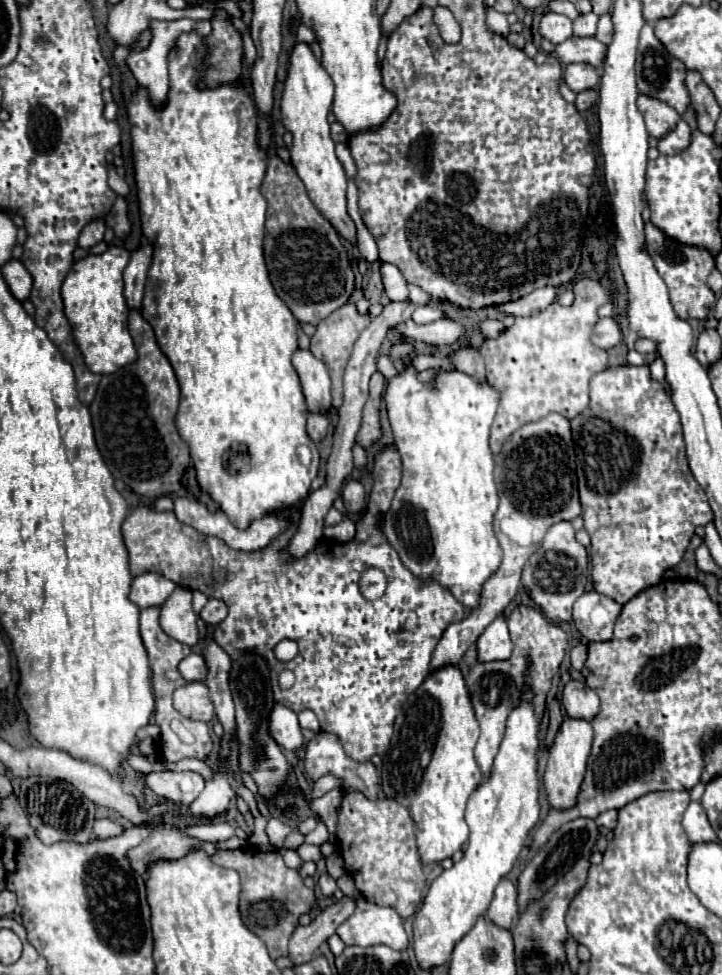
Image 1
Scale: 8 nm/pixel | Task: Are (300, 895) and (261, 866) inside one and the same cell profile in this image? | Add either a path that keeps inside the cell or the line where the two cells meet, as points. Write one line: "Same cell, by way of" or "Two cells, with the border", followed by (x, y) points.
Same cell, by way of (284, 891), (278, 881)

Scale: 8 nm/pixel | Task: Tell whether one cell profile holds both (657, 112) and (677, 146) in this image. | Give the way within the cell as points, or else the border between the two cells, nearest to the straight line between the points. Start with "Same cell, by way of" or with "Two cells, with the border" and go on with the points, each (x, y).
Two cells, with the border (655, 141), (669, 134), (669, 131), (672, 131), (673, 127), (676, 127), (680, 120)

